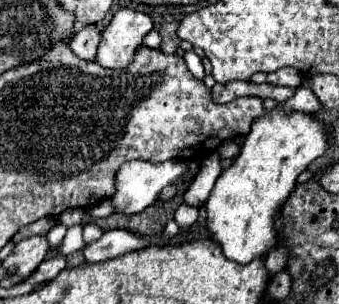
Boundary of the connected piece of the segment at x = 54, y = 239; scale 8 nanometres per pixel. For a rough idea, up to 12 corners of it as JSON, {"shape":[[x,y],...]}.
{"shape":[[54,225],[48,231],[50,247],[60,245],[66,225]]}

